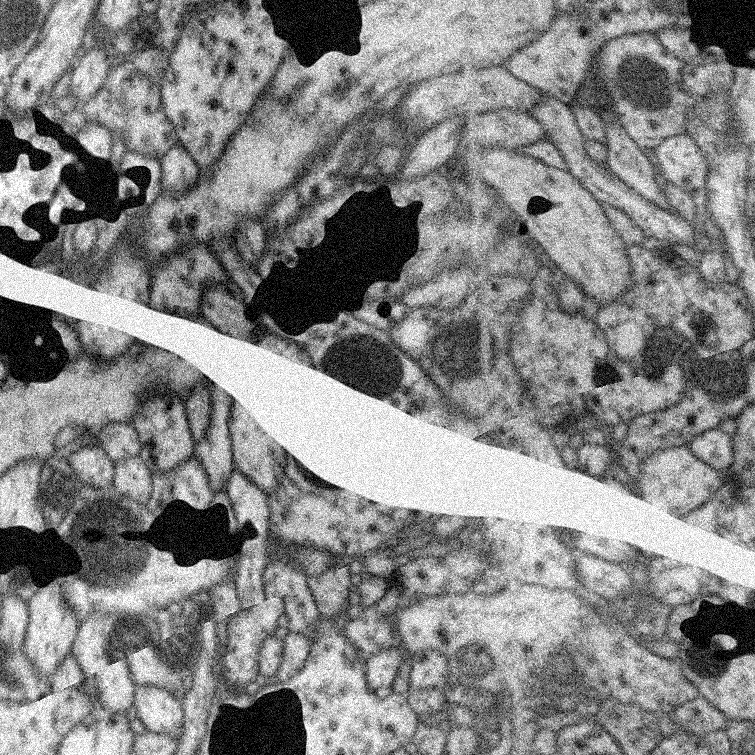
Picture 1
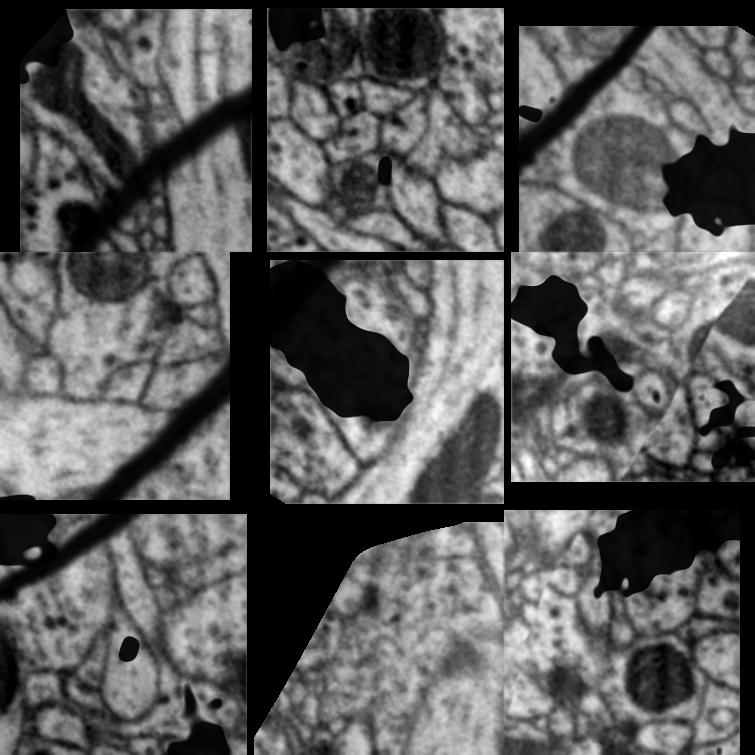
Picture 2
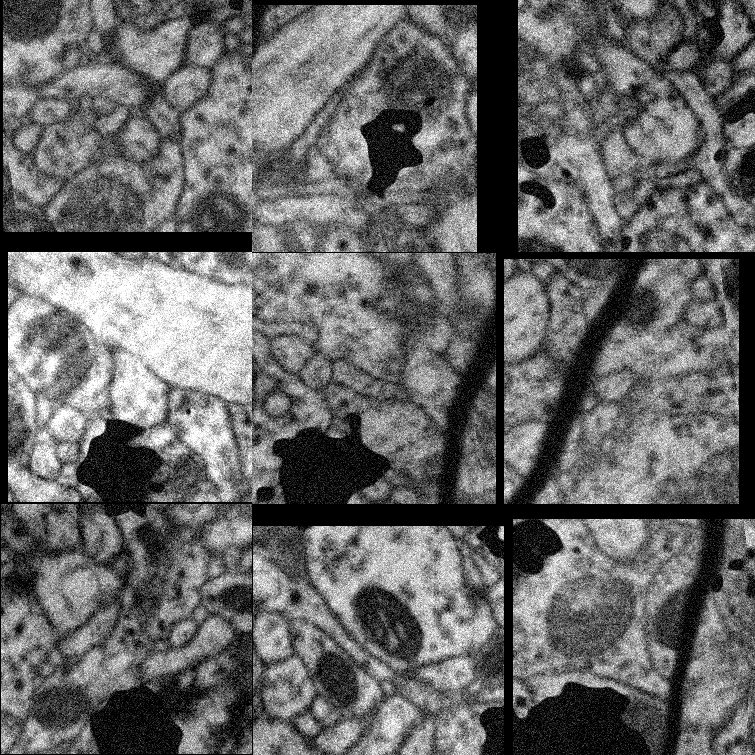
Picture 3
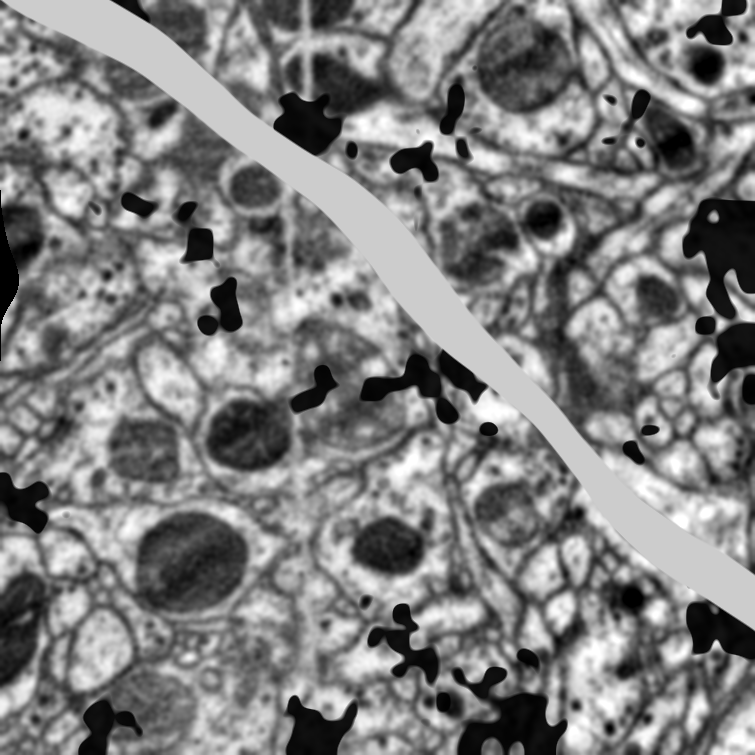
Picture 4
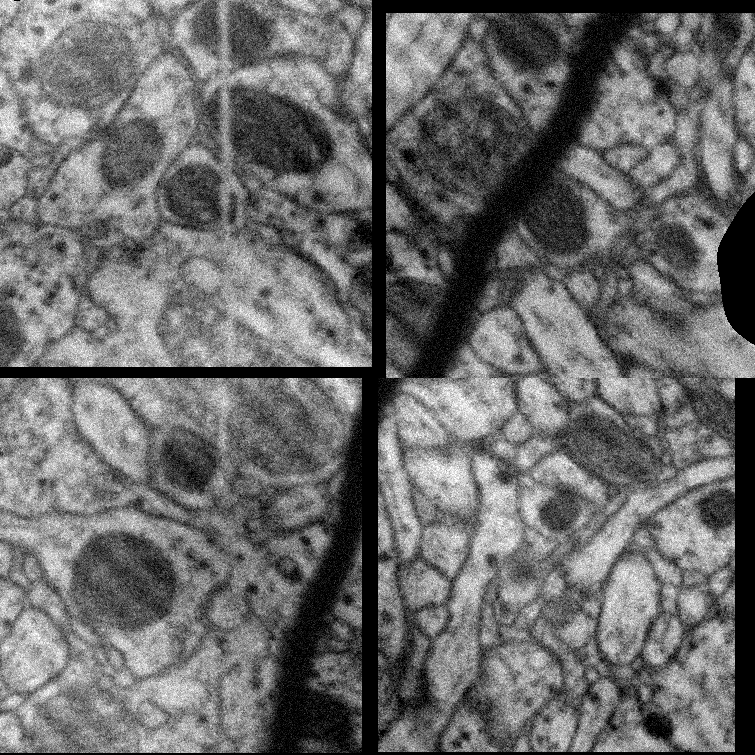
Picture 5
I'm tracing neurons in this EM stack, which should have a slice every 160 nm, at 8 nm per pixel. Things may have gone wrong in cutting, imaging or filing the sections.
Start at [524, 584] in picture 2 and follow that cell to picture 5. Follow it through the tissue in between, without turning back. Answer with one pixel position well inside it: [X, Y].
[445, 544]

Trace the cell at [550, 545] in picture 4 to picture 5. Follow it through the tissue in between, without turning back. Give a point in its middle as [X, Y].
[422, 584]

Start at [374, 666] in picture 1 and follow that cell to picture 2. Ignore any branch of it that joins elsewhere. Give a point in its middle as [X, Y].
[597, 420]

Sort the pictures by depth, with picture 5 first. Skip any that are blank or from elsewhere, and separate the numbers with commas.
5, 4, 3, 2, 1

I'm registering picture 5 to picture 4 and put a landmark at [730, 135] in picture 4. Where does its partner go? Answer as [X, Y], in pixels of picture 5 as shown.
[601, 190]

